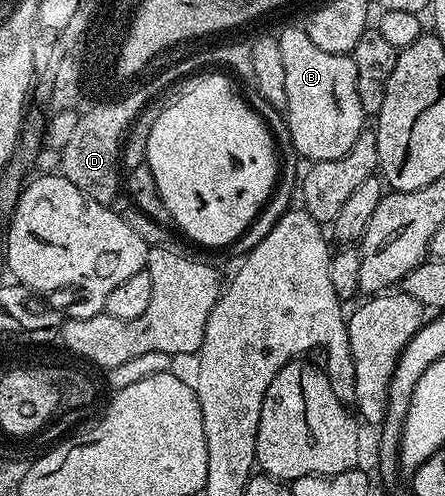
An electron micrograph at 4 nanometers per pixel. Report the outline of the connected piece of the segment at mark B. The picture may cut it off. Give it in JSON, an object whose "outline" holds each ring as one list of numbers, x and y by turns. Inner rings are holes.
{"outline":[[302,26,287,27,278,32,281,45,281,61,285,64,285,118,293,137,296,156,316,159,316,164,327,165,330,159,350,156,353,141,365,130,365,116,361,109,361,97,357,97,357,69,350,54,327,53,313,45]]}

